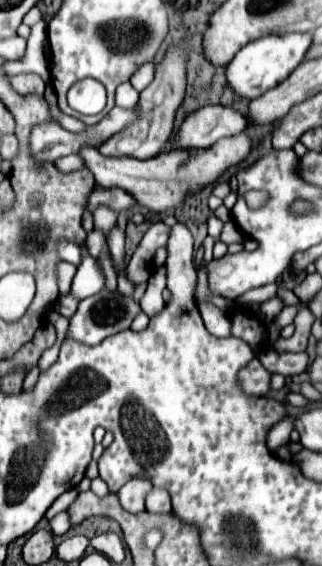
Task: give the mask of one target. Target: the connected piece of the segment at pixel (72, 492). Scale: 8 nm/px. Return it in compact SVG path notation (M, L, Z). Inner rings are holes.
M72 488L59 496L57 500L54 501L52 506L48 508L48 512L46 512L46 518L52 518L52 516L56 516L58 512L66 511L70 504L76 499L78 493L79 492L76 488Z

